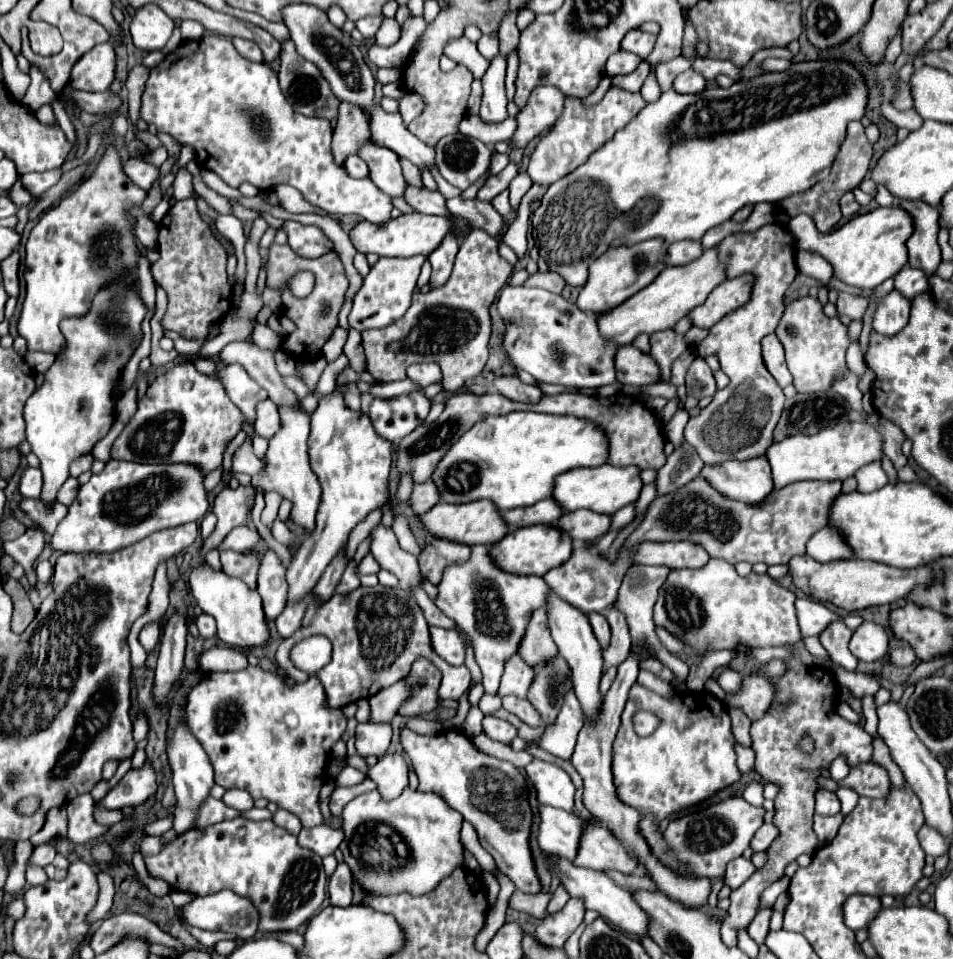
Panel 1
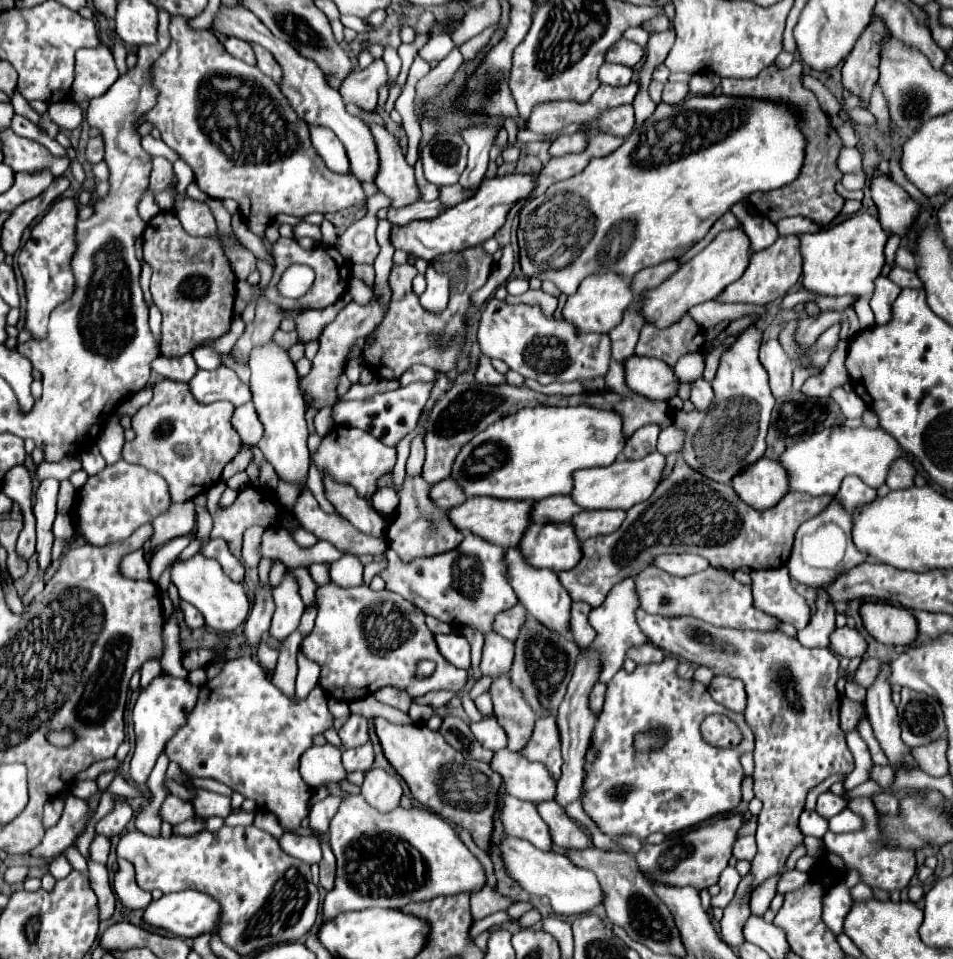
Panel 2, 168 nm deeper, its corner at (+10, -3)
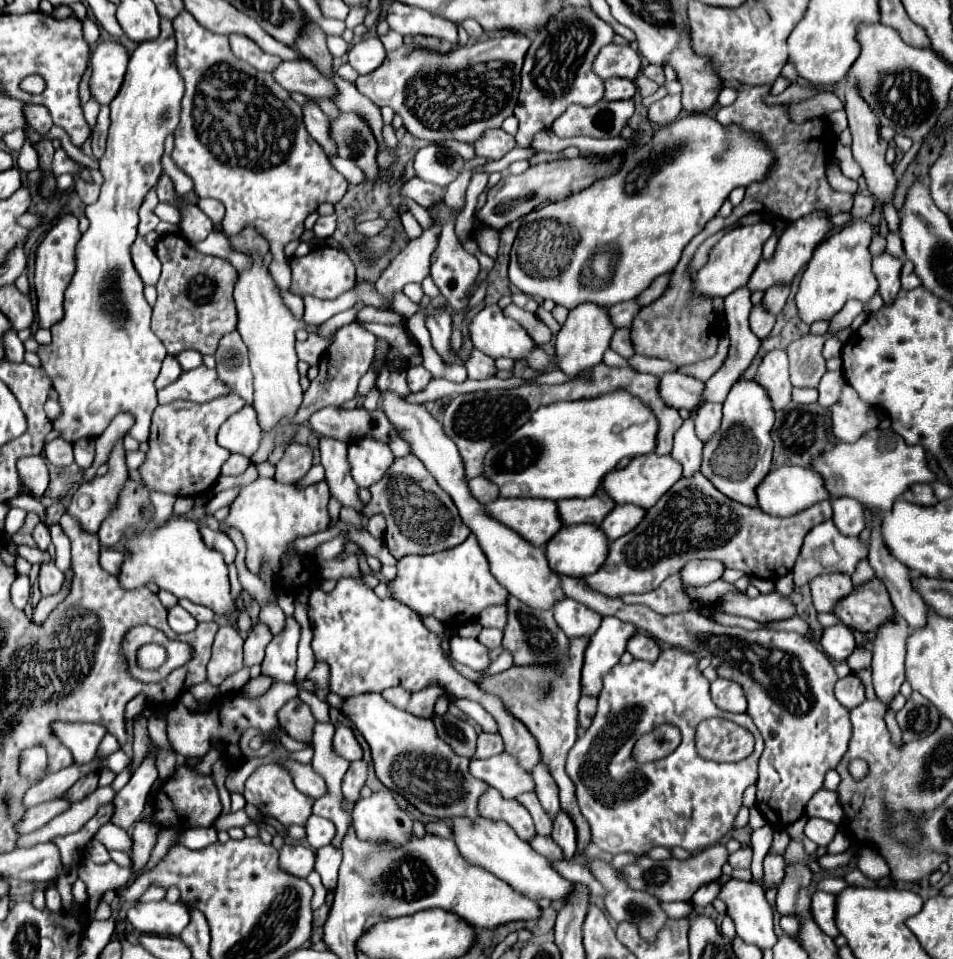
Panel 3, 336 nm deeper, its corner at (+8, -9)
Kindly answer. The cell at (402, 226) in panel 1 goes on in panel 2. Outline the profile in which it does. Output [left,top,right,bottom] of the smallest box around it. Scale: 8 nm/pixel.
[392,173,538,261]

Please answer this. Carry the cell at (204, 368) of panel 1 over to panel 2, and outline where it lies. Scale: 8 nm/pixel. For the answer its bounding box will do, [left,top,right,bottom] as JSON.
[152,355,198,383]

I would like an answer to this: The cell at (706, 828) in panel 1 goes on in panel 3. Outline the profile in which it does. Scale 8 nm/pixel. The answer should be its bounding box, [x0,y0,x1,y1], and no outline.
[622,843,728,901]

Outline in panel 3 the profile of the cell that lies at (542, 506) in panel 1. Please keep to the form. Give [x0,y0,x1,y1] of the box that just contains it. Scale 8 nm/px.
[556,491,614,525]

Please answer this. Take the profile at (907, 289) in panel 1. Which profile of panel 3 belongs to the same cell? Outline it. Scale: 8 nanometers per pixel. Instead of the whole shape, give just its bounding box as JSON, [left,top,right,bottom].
[900,259,920,289]

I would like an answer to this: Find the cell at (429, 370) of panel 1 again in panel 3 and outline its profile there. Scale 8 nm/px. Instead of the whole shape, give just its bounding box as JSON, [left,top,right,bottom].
[408,365,432,393]

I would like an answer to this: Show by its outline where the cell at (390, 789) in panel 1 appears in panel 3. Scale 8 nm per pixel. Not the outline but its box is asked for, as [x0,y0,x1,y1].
[352,791,412,843]

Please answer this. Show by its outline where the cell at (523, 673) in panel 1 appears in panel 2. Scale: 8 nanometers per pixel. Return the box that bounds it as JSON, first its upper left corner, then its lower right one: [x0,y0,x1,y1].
[480,631,514,679]

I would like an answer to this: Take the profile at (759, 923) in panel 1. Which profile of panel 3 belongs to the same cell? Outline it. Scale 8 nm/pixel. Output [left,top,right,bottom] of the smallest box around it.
[764,855,786,891]

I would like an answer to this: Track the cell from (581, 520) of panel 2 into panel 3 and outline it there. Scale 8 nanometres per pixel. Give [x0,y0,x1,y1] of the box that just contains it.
[600,505,644,541]

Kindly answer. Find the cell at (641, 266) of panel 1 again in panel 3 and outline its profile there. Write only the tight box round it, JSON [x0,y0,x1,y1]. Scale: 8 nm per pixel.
[556,303,614,375]

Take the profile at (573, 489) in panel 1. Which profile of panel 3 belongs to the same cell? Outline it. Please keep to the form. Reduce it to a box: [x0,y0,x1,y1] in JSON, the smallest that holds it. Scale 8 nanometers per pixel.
[600,453,682,509]

